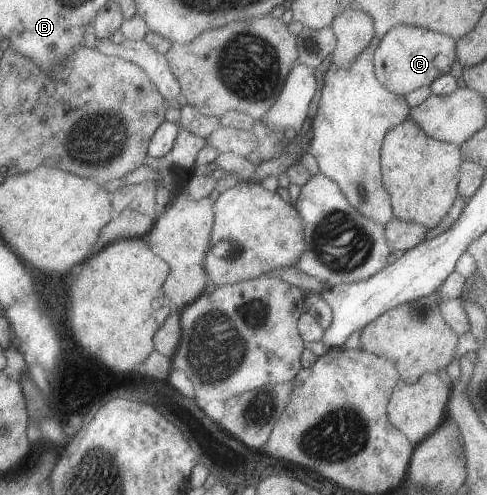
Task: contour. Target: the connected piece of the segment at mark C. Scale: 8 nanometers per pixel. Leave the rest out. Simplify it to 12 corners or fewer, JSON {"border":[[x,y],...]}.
{"border":[[395,25],[374,49],[374,72],[407,95],[449,74],[451,36]]}

